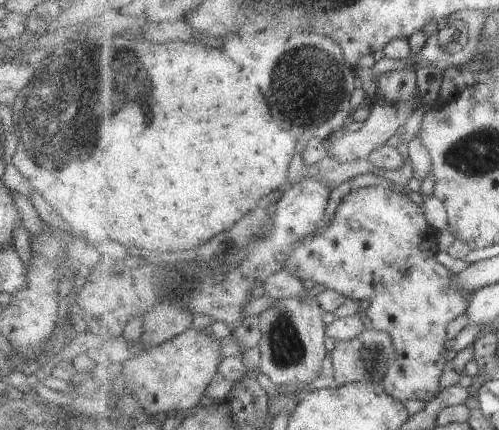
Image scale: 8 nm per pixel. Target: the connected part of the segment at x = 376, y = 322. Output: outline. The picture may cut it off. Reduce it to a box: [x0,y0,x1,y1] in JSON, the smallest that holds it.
[285,185,472,402]

